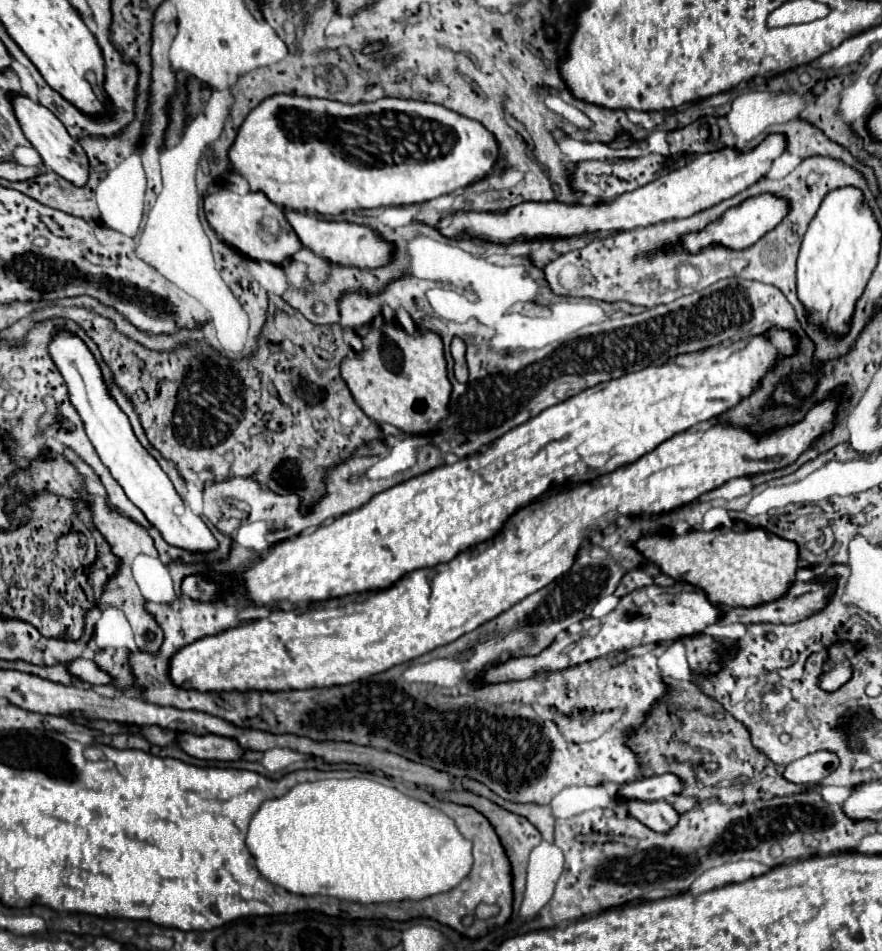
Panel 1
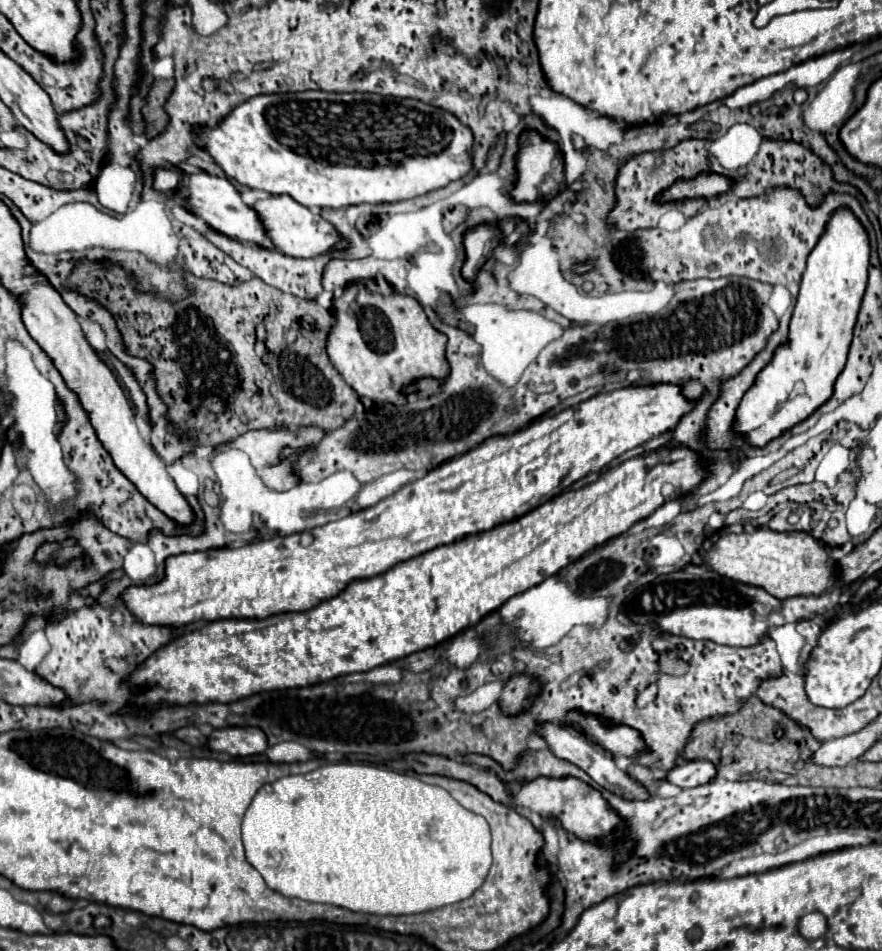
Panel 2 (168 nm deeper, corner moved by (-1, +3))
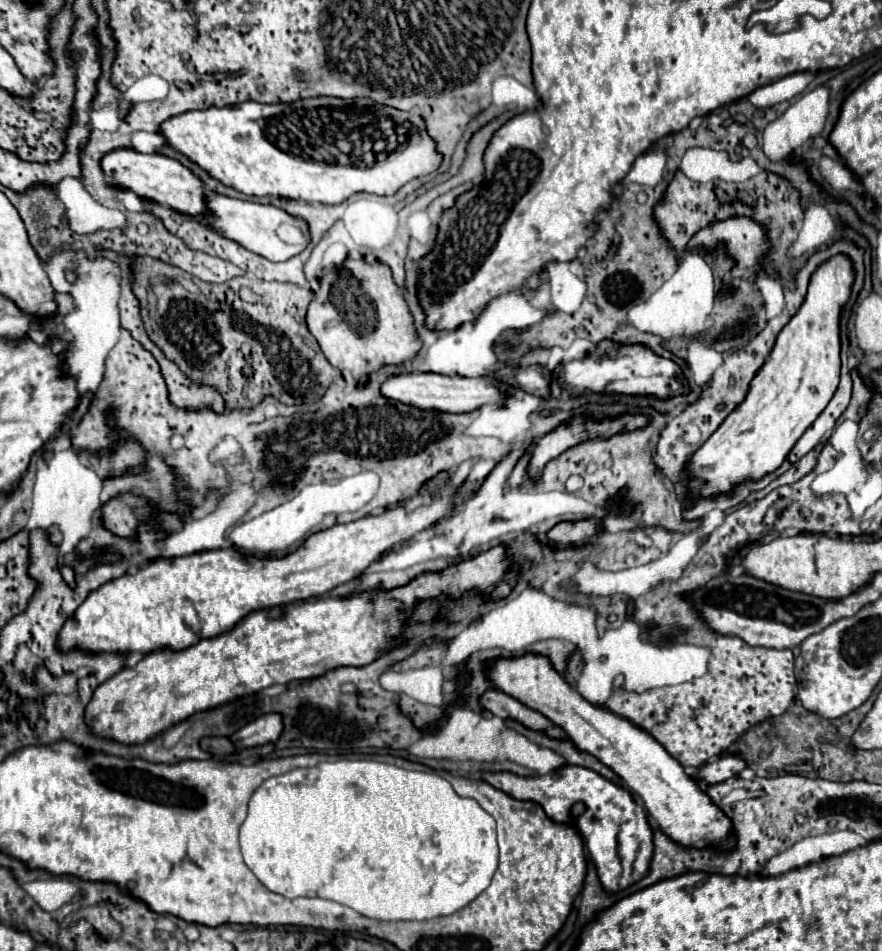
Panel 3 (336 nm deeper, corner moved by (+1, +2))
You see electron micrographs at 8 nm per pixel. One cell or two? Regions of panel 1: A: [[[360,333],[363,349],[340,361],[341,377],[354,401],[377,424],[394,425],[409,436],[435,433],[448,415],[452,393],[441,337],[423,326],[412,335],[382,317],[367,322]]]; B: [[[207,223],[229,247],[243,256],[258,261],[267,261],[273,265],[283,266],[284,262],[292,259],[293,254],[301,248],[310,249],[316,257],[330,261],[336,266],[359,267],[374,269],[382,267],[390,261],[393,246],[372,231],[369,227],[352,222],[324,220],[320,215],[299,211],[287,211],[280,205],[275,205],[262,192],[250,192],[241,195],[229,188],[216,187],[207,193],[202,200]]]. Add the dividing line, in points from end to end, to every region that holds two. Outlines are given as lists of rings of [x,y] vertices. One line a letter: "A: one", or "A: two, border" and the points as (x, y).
A: one
B: two, border (284, 210), (284, 217), (302, 247)

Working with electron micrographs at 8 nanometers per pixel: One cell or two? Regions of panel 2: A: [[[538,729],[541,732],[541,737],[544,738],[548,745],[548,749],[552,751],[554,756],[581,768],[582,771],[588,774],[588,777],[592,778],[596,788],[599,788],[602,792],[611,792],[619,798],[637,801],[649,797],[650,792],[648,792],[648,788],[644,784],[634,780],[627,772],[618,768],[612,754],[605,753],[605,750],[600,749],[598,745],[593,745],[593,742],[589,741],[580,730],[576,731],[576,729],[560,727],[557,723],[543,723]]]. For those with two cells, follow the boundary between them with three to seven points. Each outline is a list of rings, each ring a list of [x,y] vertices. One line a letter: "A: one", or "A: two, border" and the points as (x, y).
A: one

